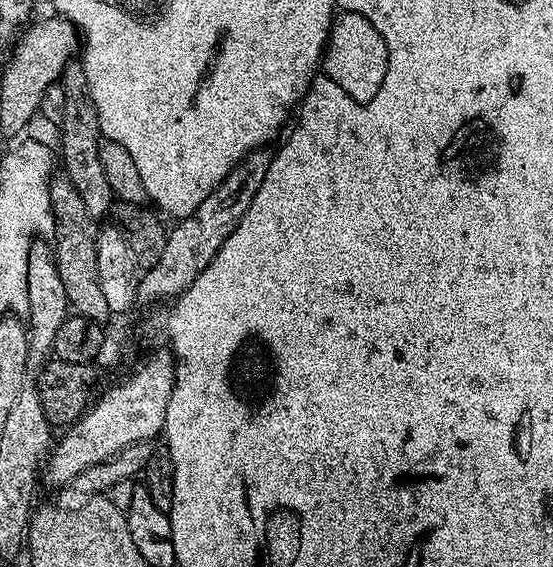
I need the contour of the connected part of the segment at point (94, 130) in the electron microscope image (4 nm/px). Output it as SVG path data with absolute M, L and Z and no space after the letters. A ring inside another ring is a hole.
M71 62L67 64L66 69L62 71L61 86L64 90L64 118L60 125L62 131L62 156L60 152L60 164L64 167L64 174L76 186L80 198L84 198L84 206L96 218L102 218L102 215L111 211L116 197L112 186L108 186L108 177L104 174L104 166L100 166L100 146L103 142L102 131L100 130L100 118L96 114L96 102L92 102L90 91L88 90L88 74L84 74L81 63Z

